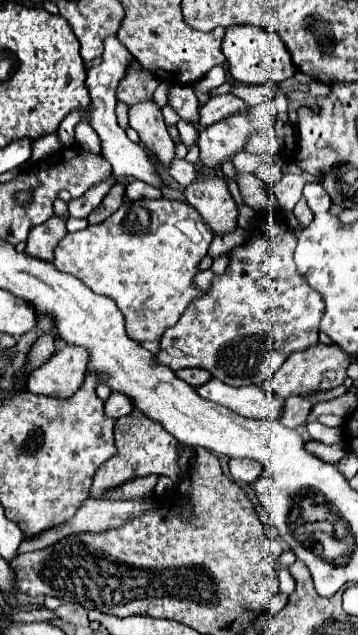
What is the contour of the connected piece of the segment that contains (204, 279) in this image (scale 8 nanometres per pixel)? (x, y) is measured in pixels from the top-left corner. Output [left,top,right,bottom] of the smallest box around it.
[194,269,214,292]

